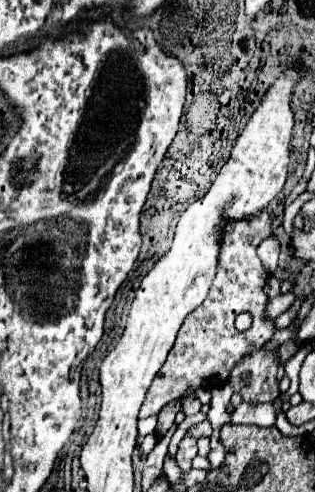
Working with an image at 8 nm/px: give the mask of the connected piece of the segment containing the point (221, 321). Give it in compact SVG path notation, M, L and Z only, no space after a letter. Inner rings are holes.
M262 211L258 219L254 217L250 221L236 221L226 227L226 235L218 255L218 273L214 277L210 293L204 303L184 319L166 363L162 365L146 393L140 417L158 415L168 401L182 397L188 387L212 389L223 385L221 383L226 383L232 367L246 355L250 343L264 345L272 339L272 335L276 333L276 325L274 319L266 315L268 297L264 293L268 273L256 257L258 243L264 241L268 235L270 217L266 211ZM242 311L252 315L252 327L244 333L234 329L234 319Z

